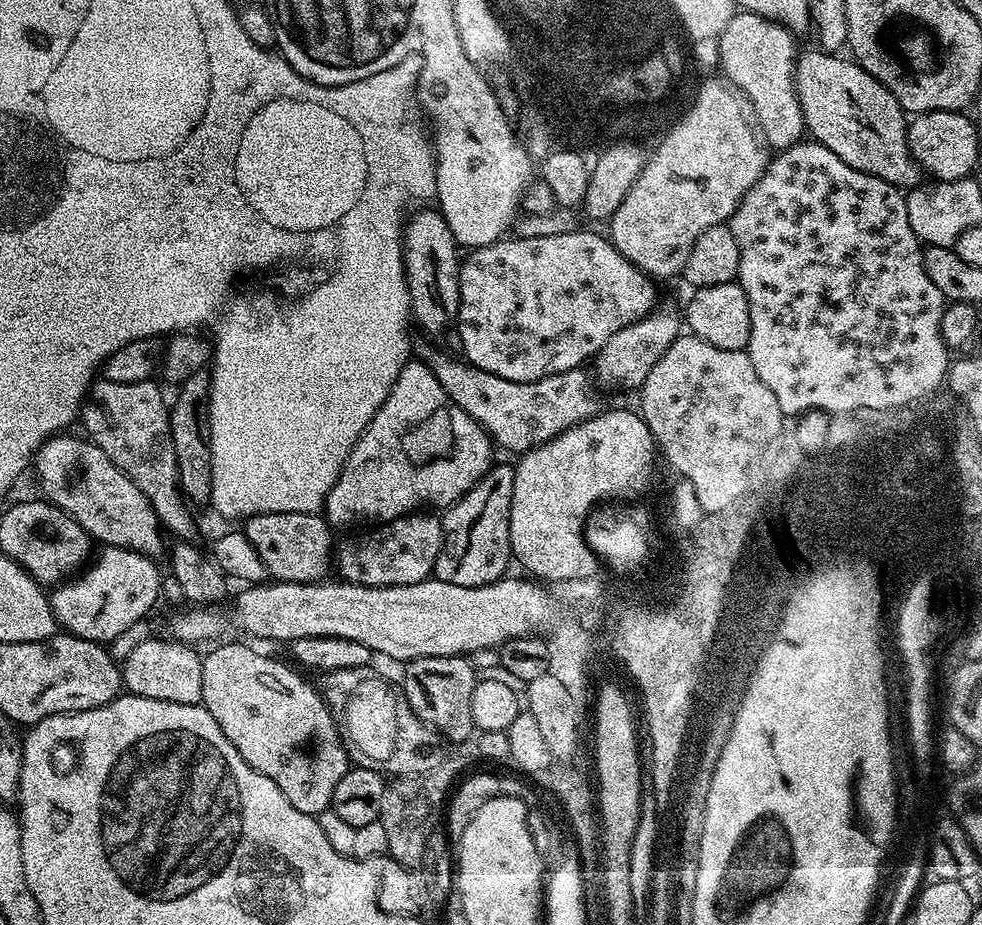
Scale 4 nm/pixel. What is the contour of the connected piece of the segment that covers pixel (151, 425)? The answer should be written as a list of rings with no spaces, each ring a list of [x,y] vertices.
[[[97,379],[88,390],[82,404],[82,421],[87,439],[97,444],[146,494],[150,506],[154,506],[161,525],[168,528],[184,542],[192,542],[196,536],[196,520],[192,517],[193,505],[189,503],[180,488],[178,462],[171,440],[169,401],[164,401],[164,392],[155,379],[142,382],[110,382]]]

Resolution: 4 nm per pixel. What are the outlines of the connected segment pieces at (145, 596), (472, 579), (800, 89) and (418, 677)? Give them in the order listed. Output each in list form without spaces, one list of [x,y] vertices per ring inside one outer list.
[[[105,547],[103,551],[100,557],[97,555],[75,578],[55,587],[51,591],[50,599],[57,625],[67,635],[86,638],[95,644],[107,645],[109,640],[118,638],[122,630],[135,629],[136,623],[155,606],[156,599],[158,601],[161,599],[162,573],[160,574],[156,569],[157,561],[151,556],[143,556],[128,548]]]
[[[493,463],[482,479],[443,513],[444,540],[434,569],[435,579],[454,586],[482,586],[501,579],[513,559],[510,542],[510,506],[515,467]]]
[[[801,51],[795,62],[794,83],[807,135],[826,150],[834,150],[854,170],[874,174],[901,190],[917,187],[922,172],[908,152],[906,113],[894,94],[855,60],[815,51]]]
[[[431,656],[409,660],[403,668],[404,697],[422,723],[436,729],[445,741],[464,740],[474,732],[470,698],[474,694],[478,672],[471,659],[464,656]]]

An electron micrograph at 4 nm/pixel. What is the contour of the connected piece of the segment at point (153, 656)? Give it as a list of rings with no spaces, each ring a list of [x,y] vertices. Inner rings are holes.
[[[142,638],[130,658],[122,662],[122,684],[131,695],[154,698],[162,702],[179,704],[200,704],[202,701],[201,653],[195,647],[180,643],[179,640],[148,640]]]

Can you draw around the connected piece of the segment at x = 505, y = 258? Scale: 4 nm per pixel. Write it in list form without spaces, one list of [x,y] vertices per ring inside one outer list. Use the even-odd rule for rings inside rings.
[[[579,230],[572,233],[553,234],[538,238],[505,238],[495,244],[487,244],[481,248],[471,249],[463,257],[460,266],[460,305],[456,315],[455,327],[460,328],[460,344],[464,347],[463,359],[474,368],[480,368],[490,374],[498,374],[507,380],[517,380],[523,384],[531,380],[541,380],[571,368],[579,368],[584,359],[595,357],[603,344],[623,327],[630,326],[635,320],[640,320],[657,307],[656,288],[653,277],[630,263],[624,255],[613,246],[611,239],[599,236],[596,232]]]

